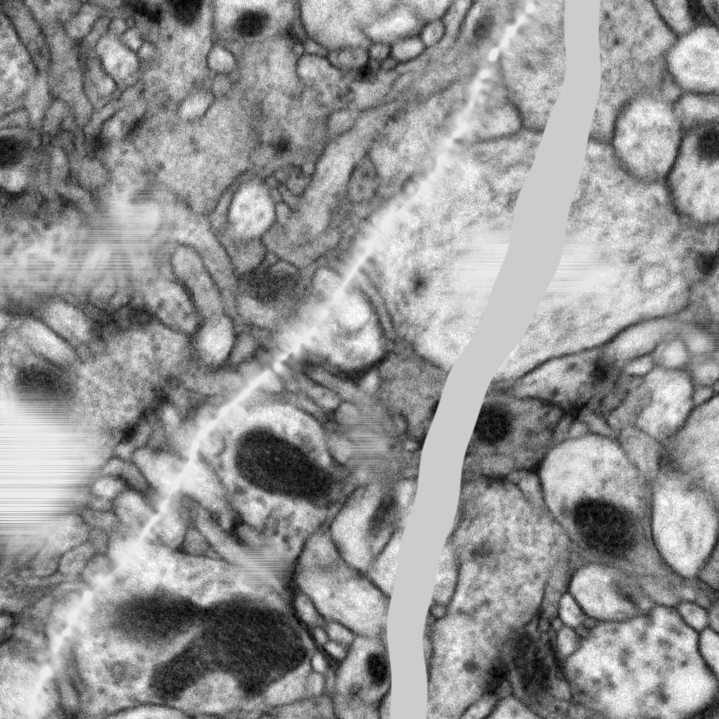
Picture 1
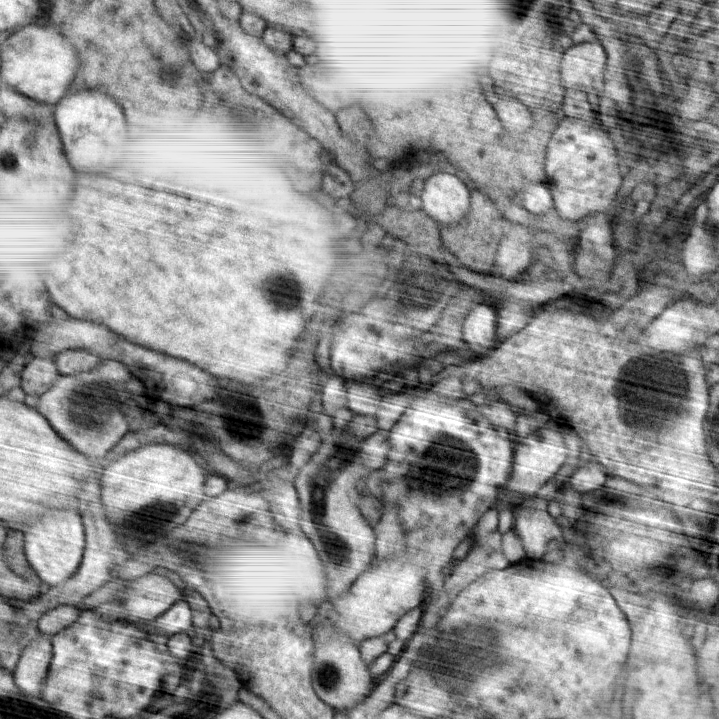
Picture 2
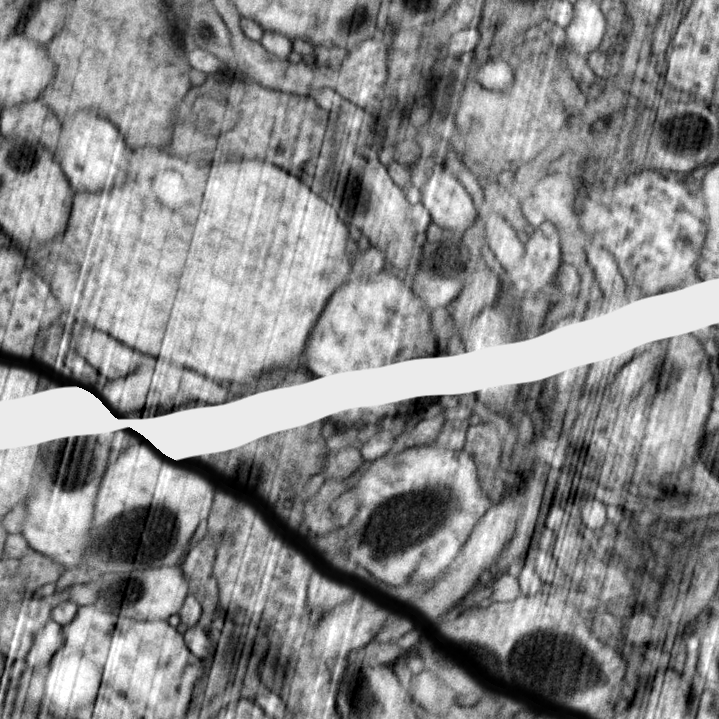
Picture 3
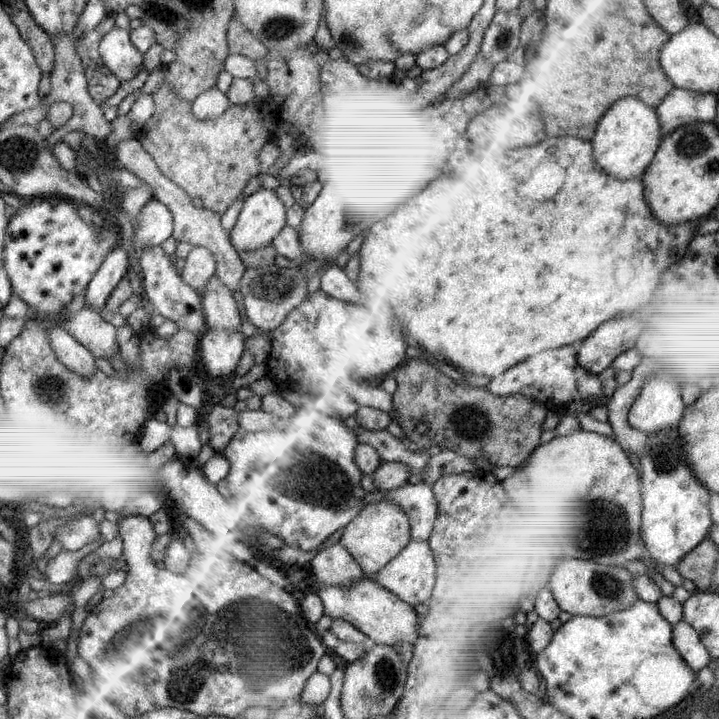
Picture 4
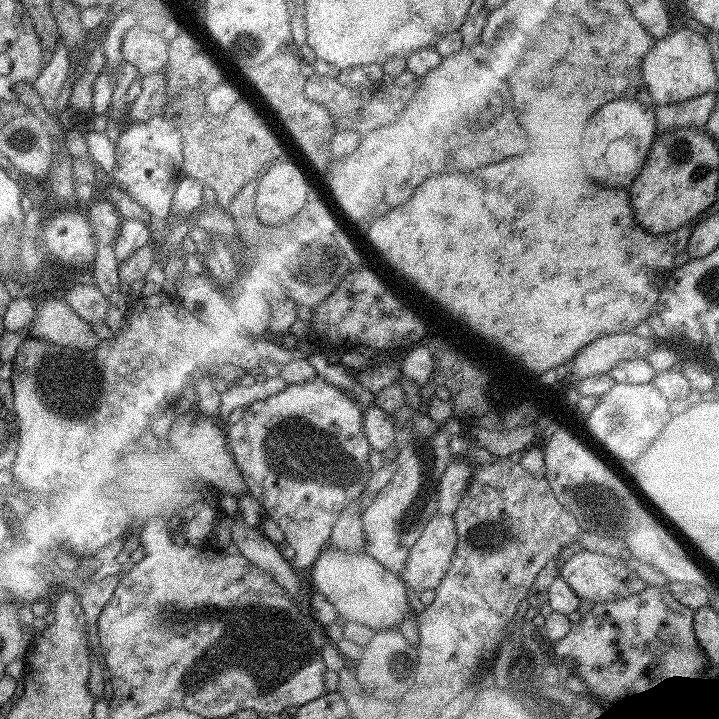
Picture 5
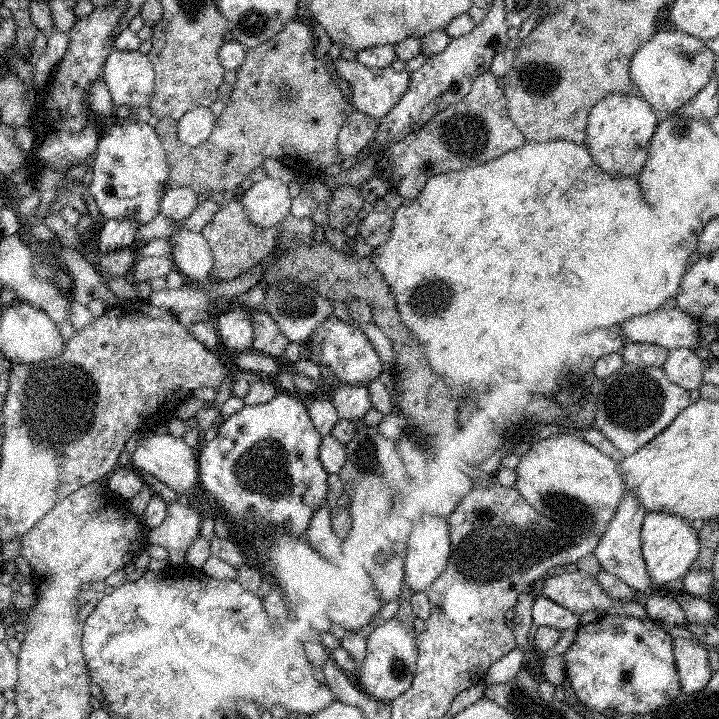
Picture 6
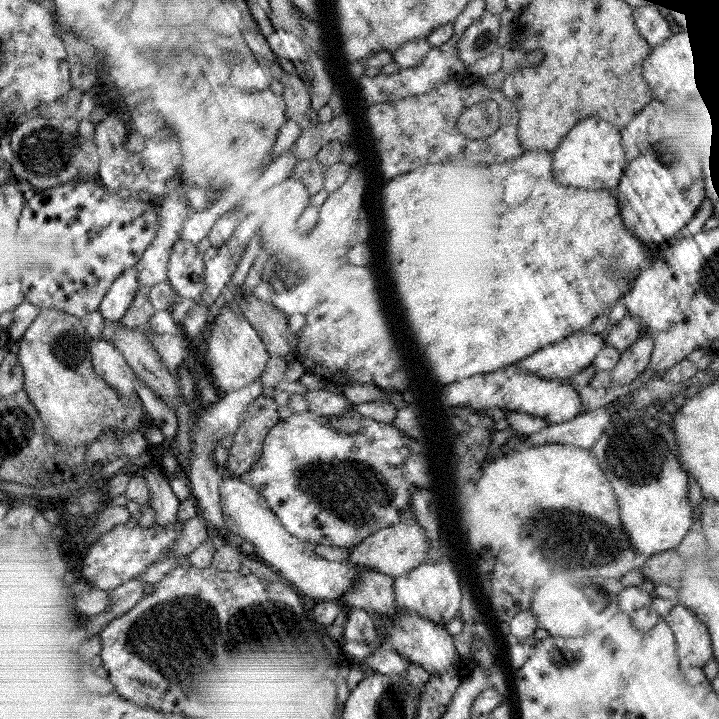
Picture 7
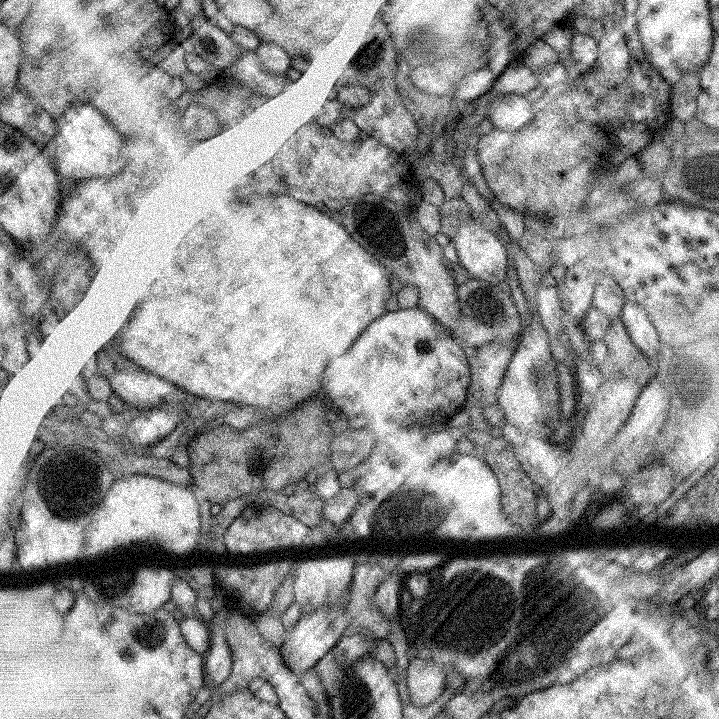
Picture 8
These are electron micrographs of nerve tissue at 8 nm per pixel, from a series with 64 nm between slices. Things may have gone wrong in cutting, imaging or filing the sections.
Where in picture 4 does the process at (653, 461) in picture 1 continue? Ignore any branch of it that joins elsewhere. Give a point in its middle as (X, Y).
(633, 441)

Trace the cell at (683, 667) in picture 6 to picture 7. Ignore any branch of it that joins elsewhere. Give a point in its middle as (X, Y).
(660, 640)

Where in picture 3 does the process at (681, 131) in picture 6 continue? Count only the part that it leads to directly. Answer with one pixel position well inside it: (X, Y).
(29, 198)

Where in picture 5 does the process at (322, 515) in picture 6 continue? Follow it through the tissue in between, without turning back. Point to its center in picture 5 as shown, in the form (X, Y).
(347, 533)

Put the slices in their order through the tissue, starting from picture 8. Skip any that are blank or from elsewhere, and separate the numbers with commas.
8, 7, 3, 4, 1, 5, 2, 6

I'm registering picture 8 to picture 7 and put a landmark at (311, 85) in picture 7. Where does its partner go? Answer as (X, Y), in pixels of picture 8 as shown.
(453, 122)

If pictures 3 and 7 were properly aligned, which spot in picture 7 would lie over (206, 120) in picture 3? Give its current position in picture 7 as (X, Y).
(483, 122)

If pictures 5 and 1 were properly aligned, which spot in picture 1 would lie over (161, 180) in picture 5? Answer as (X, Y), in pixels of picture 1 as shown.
(132, 194)

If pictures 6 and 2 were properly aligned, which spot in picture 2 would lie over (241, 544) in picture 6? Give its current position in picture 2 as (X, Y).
(471, 538)

